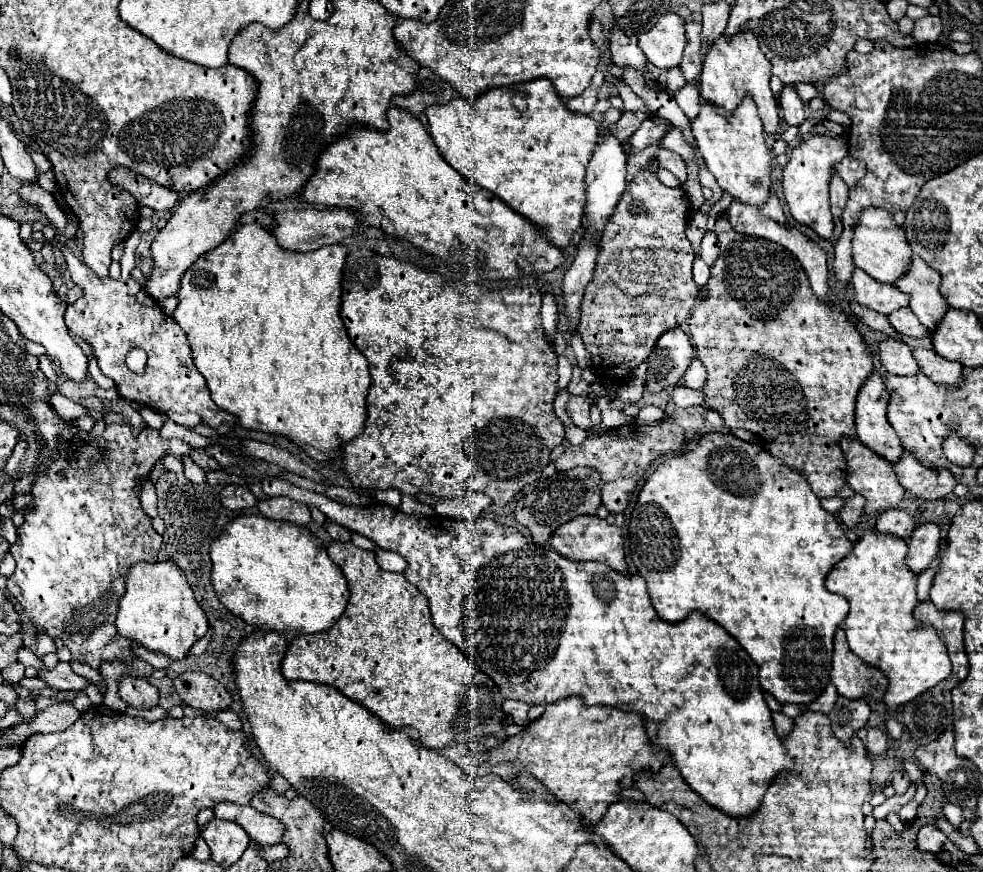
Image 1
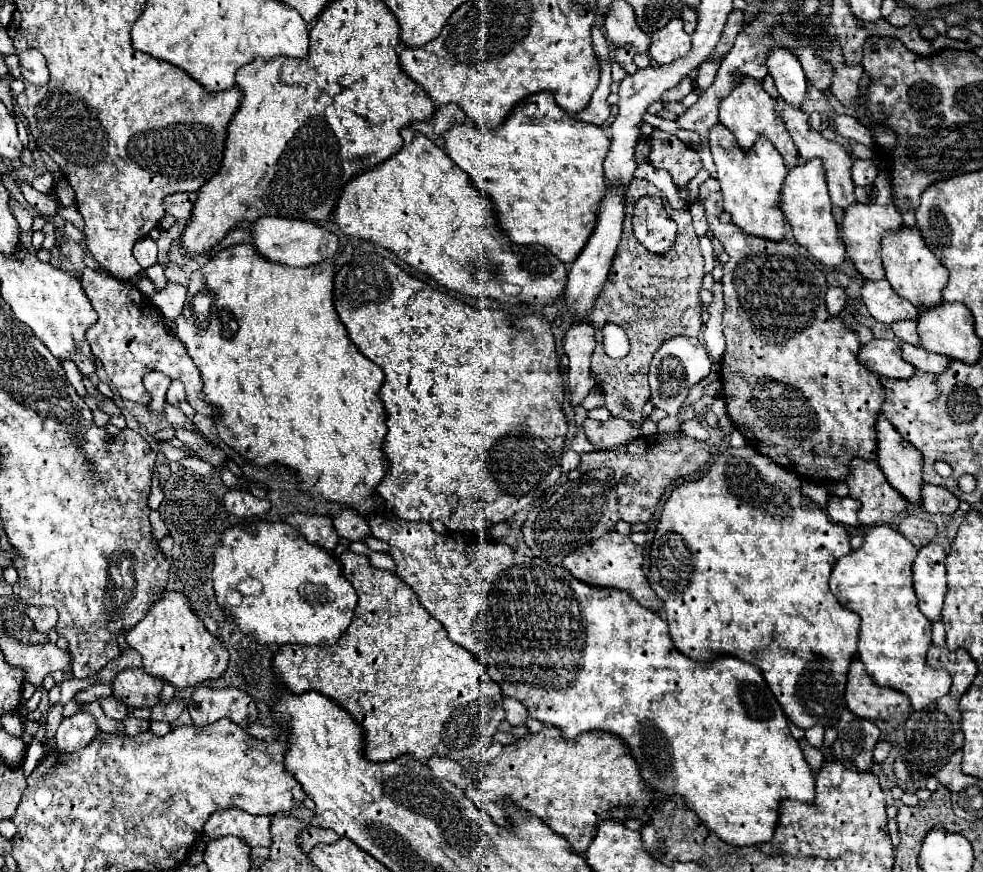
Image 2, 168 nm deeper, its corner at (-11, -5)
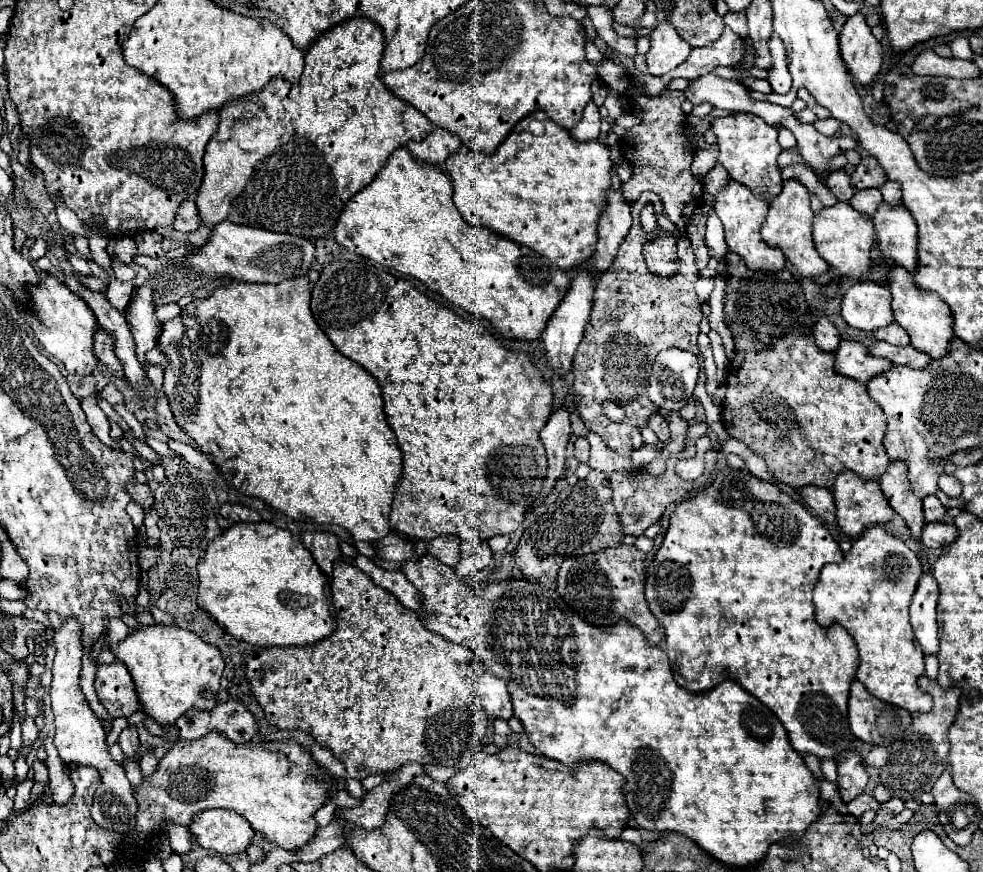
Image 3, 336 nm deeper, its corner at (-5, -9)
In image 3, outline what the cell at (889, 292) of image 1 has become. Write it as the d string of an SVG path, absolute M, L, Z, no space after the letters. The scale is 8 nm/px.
M873 281L855 283L845 295L841 303L843 319L863 331L875 331L879 327L891 325L893 309L891 309L891 293L887 285L875 285Z

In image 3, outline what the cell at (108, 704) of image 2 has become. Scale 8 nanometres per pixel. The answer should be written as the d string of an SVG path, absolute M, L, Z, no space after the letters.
M125 727L125 729L121 731L121 735L119 735L119 745L121 745L121 749L123 749L123 753L125 753L127 757L139 759L139 757L135 755L137 745L139 745L139 733L137 733L137 727Z

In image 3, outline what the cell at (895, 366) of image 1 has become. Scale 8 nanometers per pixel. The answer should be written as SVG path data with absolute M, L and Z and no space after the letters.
M841 341L835 357L835 371L861 383L867 383L877 373L885 373L893 367L893 363L889 363L887 359L871 357L871 353L867 353L867 347L859 341Z

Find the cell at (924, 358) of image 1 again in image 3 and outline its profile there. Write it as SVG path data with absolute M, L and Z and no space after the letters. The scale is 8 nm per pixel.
M877 341L875 345L869 347L869 351L875 357L885 357L895 365L907 365L911 369L925 369L931 361L931 357L927 353L919 353L915 347L897 347L885 341Z

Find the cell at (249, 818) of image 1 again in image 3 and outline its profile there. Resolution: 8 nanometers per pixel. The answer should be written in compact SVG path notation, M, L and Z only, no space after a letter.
M209 809L197 813L189 831L203 849L213 849L221 855L245 851L255 837L251 825L229 809Z

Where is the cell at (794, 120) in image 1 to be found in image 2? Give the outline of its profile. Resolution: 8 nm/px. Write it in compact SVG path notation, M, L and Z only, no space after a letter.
M773 47L767 55L767 71L775 79L777 91L791 105L803 105L807 99L807 81L801 63L785 47Z

